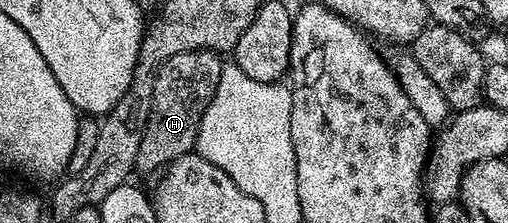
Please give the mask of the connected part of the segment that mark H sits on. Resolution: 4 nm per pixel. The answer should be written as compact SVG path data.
M182 51L170 55L159 66L153 81L153 103L145 125L145 137L141 137L141 149L137 149L135 171L138 174L154 176L182 155L196 150L201 117L217 93L217 81L221 81L225 66L224 60L219 59L222 58L214 51Z

